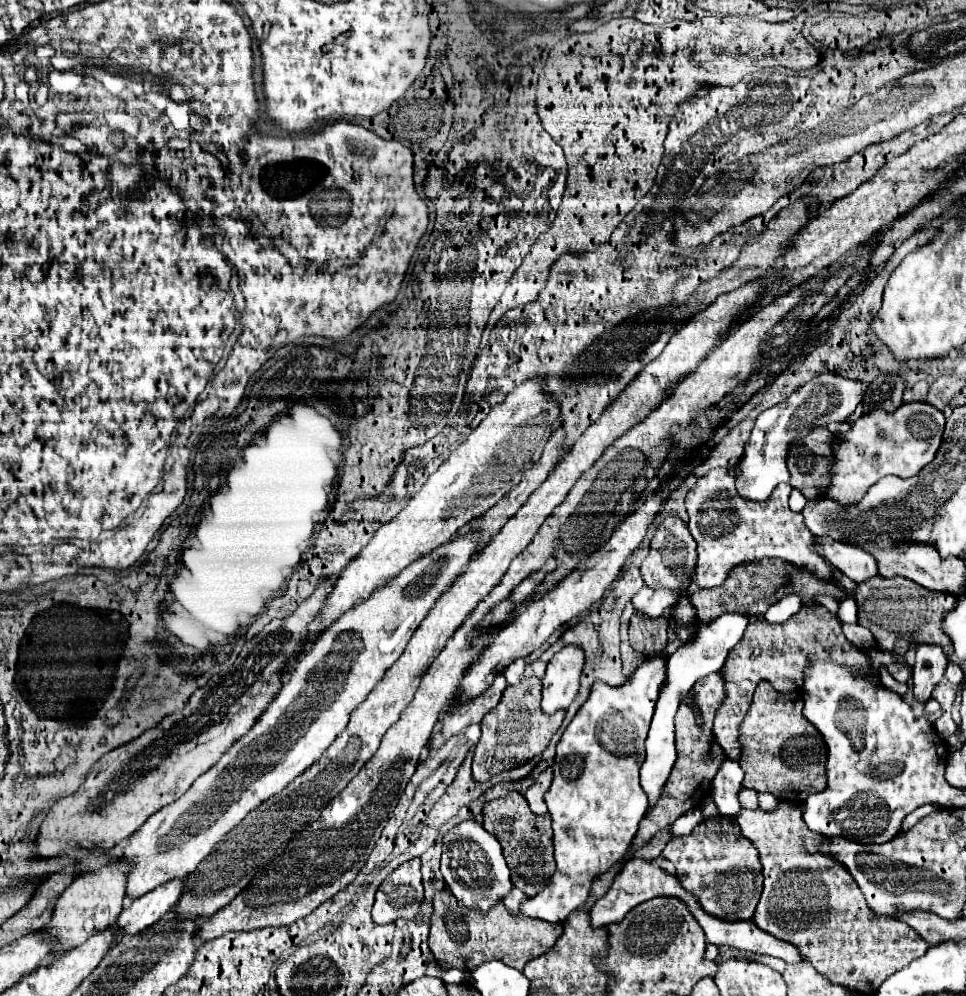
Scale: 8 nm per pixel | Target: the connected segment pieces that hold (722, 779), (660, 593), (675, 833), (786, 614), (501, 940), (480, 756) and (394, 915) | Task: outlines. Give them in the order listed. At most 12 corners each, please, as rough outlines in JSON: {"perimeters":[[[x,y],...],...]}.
{"perimeters":[[[725,761],[715,775],[713,799],[721,815],[741,811],[743,769]],[[643,587],[633,609],[659,617],[675,595],[667,589]],[[689,811],[671,823],[671,837],[689,835],[703,821],[701,811]],[[785,595],[767,610],[764,618],[783,623],[801,606],[799,595]],[[433,901],[429,947],[439,965],[471,973],[497,959],[523,971],[553,947],[561,923],[487,915]],[[541,681],[507,687],[481,723],[475,783],[547,749],[563,723]],[[421,859],[399,865],[373,905],[379,925],[415,919],[423,903]]]}

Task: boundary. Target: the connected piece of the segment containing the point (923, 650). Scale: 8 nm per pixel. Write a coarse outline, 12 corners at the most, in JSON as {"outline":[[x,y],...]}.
{"outline":[[917,647],[913,695],[931,699],[949,659],[939,647]]}

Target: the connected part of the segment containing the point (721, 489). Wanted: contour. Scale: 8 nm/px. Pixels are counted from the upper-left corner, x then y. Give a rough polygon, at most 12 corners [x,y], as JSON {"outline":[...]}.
{"outline":[[731,469],[687,493],[697,587],[717,587],[743,563],[779,557],[819,577],[791,485],[767,503],[743,501]]}

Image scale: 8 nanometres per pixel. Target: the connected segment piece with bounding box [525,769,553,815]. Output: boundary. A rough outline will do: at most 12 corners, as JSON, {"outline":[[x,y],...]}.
{"outline":[[547,769],[529,787],[525,799],[535,815],[547,815],[545,793],[553,771]]}

